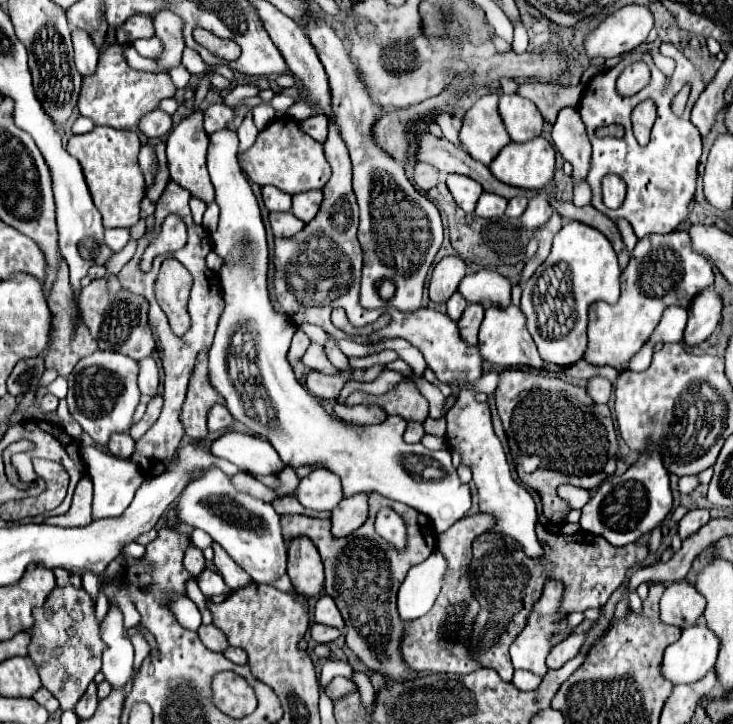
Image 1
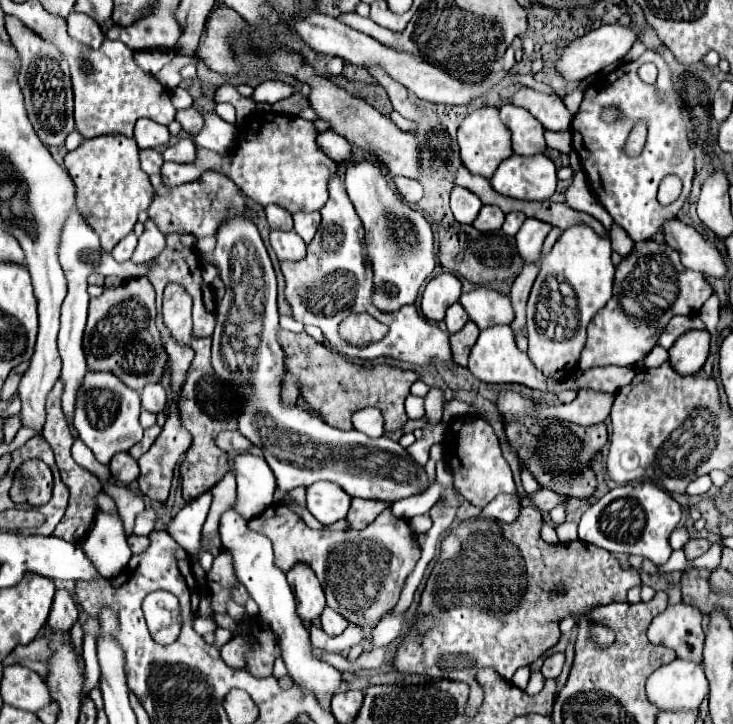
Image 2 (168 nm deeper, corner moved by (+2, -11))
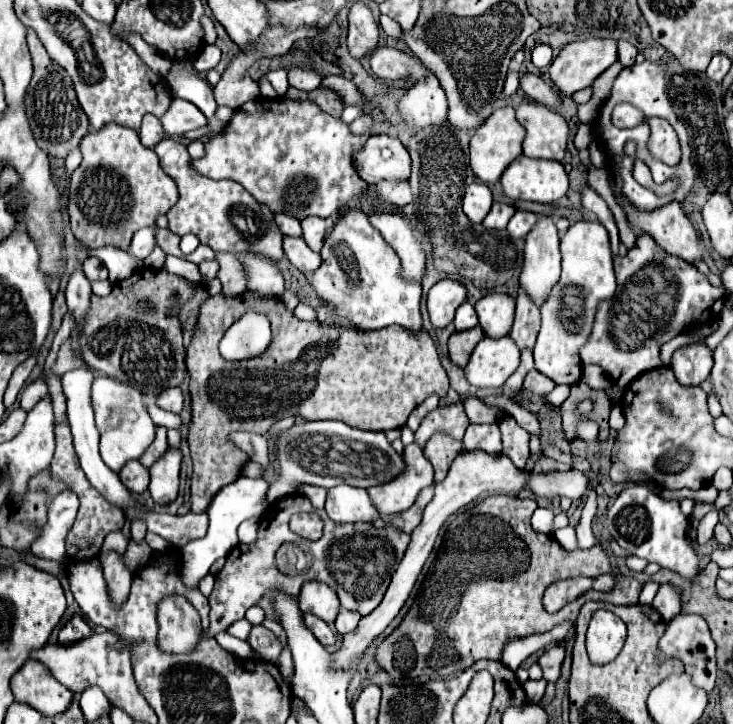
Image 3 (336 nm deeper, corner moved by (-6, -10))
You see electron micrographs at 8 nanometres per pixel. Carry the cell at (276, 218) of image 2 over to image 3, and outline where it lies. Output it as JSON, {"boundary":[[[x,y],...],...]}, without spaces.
{"boundary":[[[276,214],[276,224],[284,236],[302,236],[300,220],[296,220],[288,214]]]}

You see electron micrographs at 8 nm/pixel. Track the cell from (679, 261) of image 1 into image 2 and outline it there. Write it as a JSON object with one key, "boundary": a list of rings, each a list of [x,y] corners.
{"boundary":[[[658,241],[636,243],[632,253],[622,257],[622,261],[616,265],[612,299],[606,303],[604,309],[600,309],[596,313],[596,317],[588,325],[588,339],[586,339],[586,347],[582,349],[576,375],[580,375],[582,371],[586,371],[590,367],[636,365],[652,351],[652,347],[658,343],[660,333],[664,331],[664,327],[668,325],[668,321],[674,315],[696,315],[700,311],[700,307],[704,305],[704,301],[710,297],[710,293],[712,293],[712,289],[706,283],[704,275],[700,275],[692,269],[686,269],[680,263],[680,257],[676,255],[676,251],[672,251],[672,247],[668,247],[666,243],[658,243]]]}

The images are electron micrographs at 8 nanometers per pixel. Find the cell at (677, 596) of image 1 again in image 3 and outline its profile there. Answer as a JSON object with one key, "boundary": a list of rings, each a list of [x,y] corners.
{"boundary":[[[678,614],[666,624],[666,632],[658,642],[662,656],[666,658],[678,658],[684,662],[686,672],[692,676],[694,684],[710,692],[716,682],[716,644],[710,636],[708,624],[698,614]]]}

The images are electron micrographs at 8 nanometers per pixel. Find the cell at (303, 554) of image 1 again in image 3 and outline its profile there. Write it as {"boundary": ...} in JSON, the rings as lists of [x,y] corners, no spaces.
{"boundary":[[[306,582],[300,590],[298,604],[300,604],[300,610],[304,610],[304,614],[314,614],[330,626],[334,624],[336,614],[340,610],[336,592],[322,582]]]}

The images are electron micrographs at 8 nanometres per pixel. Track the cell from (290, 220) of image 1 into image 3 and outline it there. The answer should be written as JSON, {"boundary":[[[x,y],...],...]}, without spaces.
{"boundary":[[[284,236],[284,254],[300,272],[314,272],[316,266],[322,264],[320,254],[310,250],[304,238],[288,238]]]}

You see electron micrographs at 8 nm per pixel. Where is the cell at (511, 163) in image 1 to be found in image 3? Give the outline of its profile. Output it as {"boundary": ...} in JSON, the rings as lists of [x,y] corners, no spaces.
{"boundary":[[[516,158],[500,178],[504,194],[512,200],[556,204],[568,190],[568,176],[560,162]]]}

